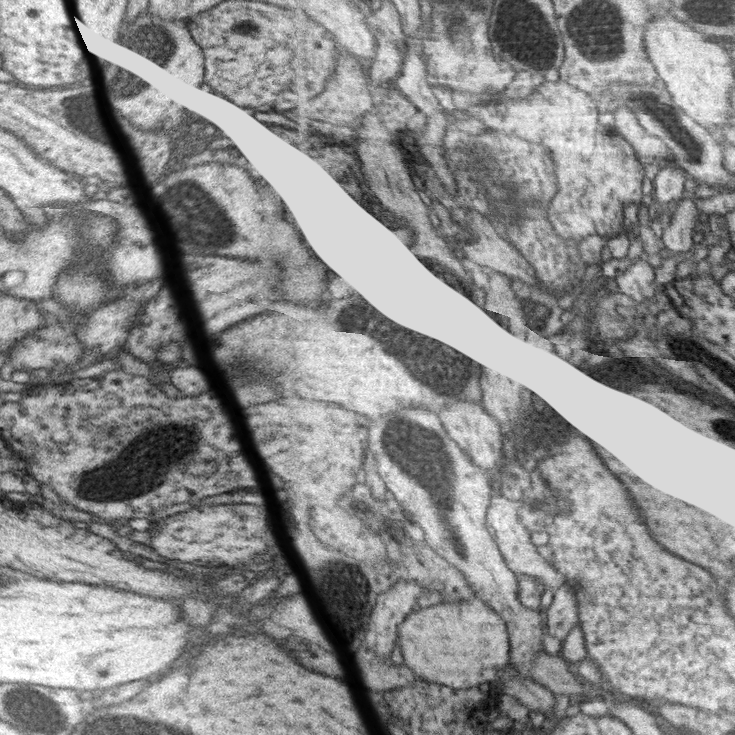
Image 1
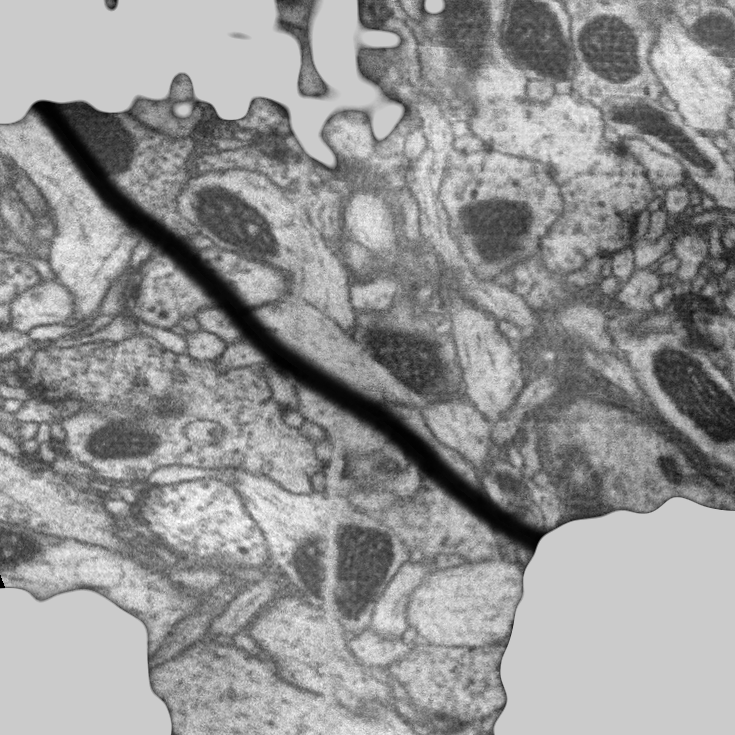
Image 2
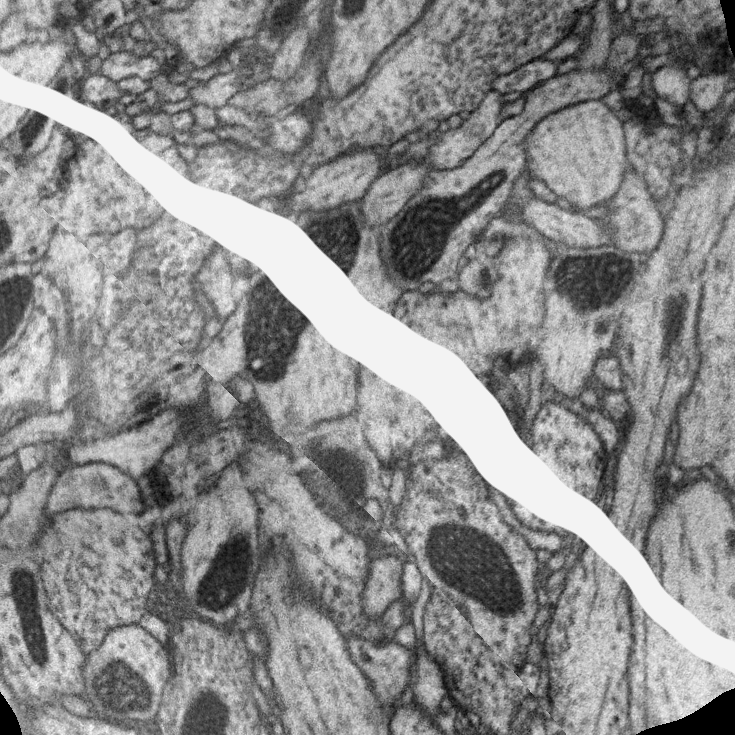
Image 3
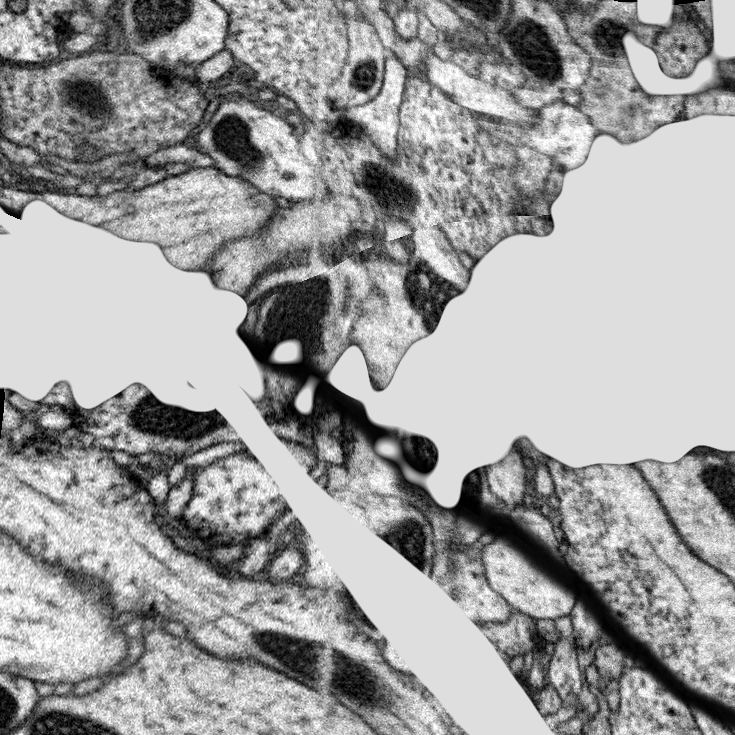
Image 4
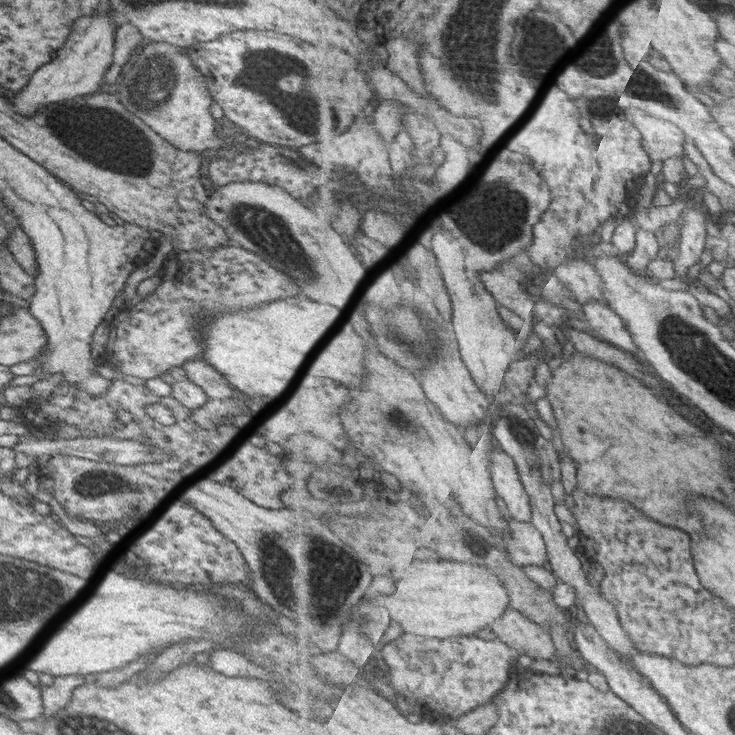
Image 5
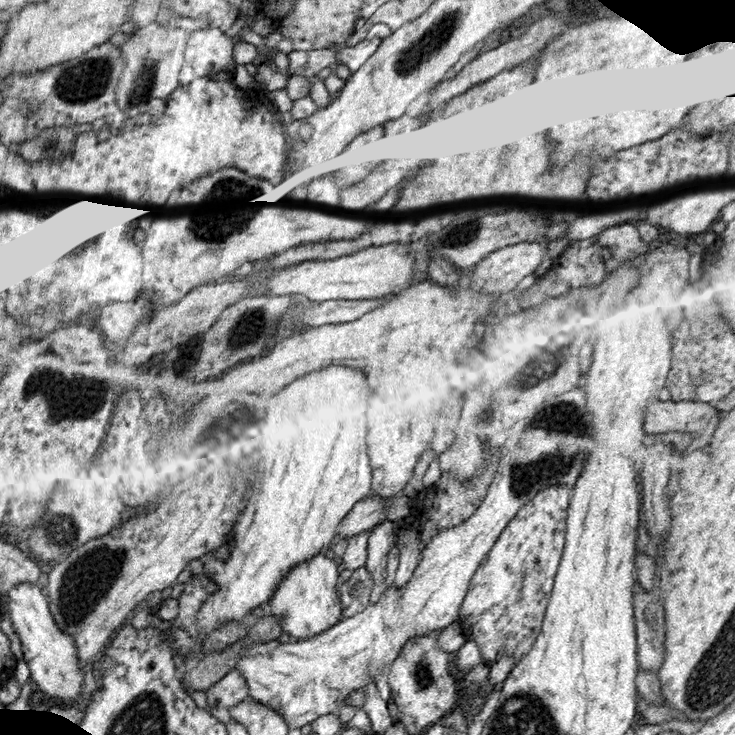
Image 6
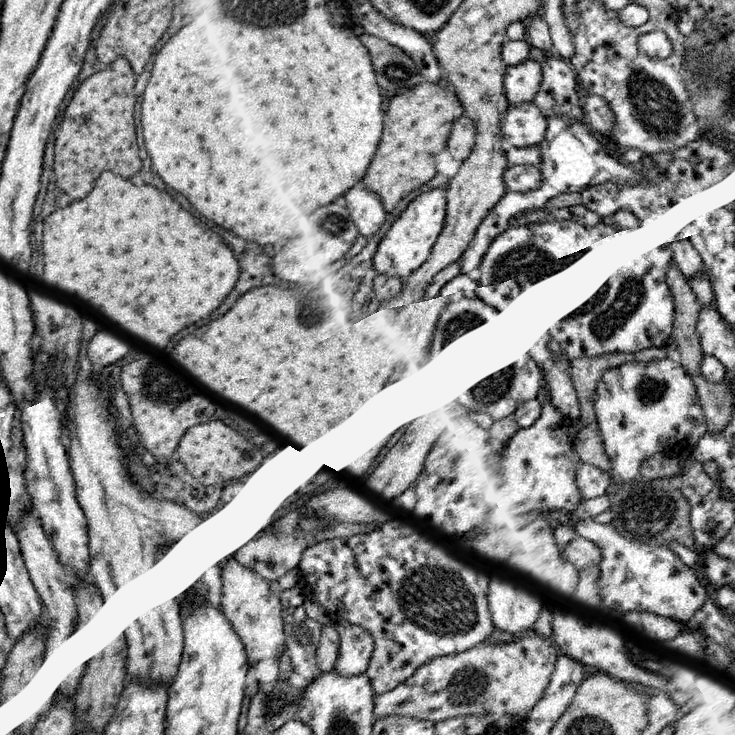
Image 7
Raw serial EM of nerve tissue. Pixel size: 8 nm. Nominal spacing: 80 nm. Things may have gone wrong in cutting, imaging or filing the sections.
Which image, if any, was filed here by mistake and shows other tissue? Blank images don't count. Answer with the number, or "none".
7

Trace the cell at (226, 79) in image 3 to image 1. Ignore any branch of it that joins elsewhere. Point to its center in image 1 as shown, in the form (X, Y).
(638, 283)

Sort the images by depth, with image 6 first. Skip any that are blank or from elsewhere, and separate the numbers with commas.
6, 5, 2, 1, 3, 4

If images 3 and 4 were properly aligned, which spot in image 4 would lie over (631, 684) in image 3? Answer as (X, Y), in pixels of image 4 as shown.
(2, 528)

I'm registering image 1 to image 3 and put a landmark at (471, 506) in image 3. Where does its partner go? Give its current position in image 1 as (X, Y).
(219, 468)

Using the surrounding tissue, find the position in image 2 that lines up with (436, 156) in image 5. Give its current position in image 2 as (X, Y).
(416, 143)

